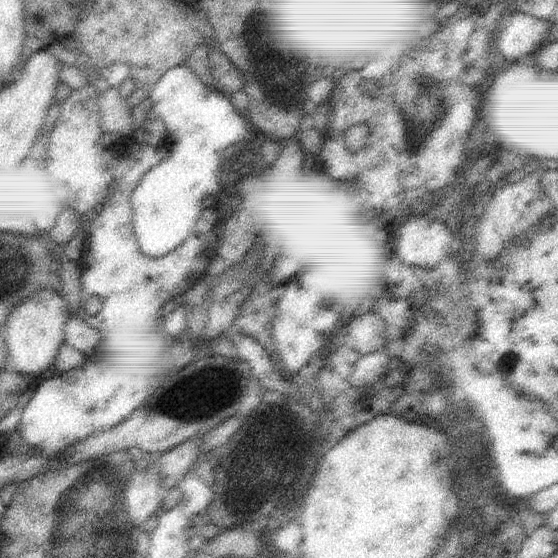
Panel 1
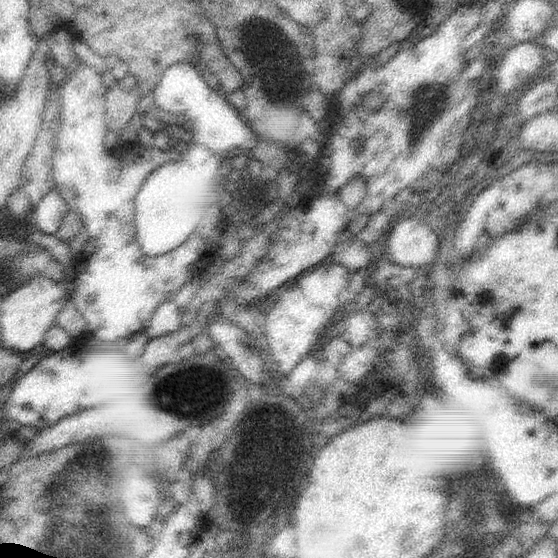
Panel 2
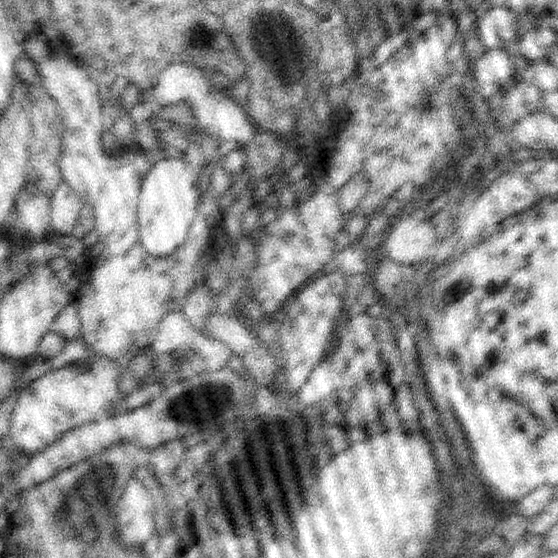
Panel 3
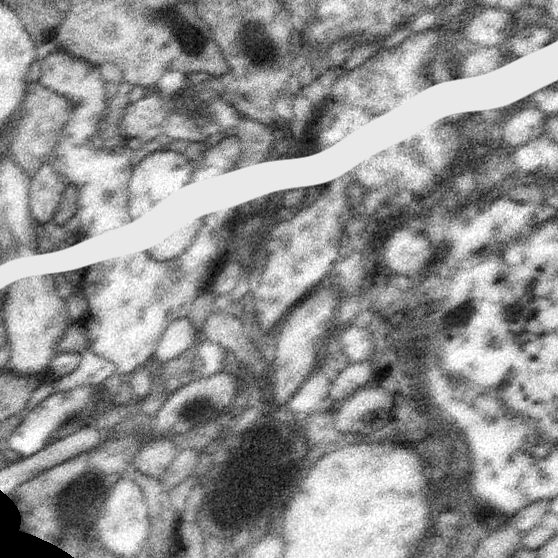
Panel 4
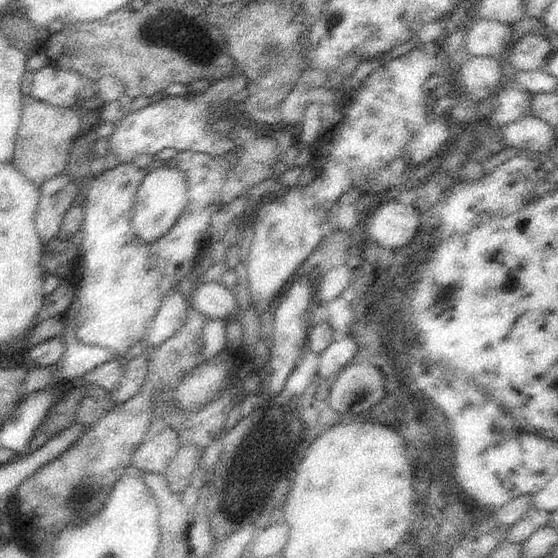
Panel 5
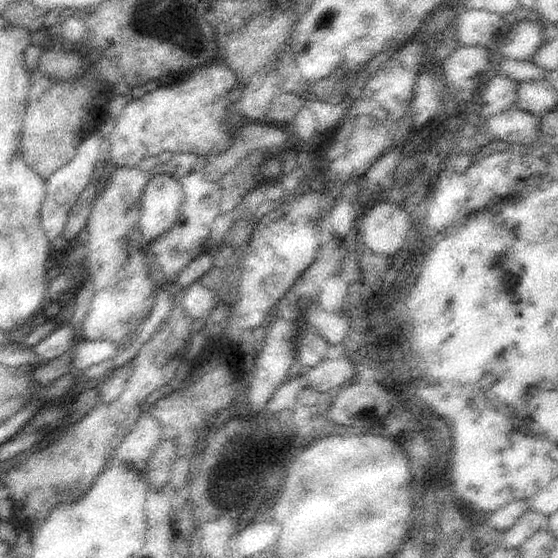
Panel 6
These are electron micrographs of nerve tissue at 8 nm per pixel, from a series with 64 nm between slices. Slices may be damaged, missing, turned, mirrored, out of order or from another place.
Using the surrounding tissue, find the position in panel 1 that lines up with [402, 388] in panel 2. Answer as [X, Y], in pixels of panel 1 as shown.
[403, 390]

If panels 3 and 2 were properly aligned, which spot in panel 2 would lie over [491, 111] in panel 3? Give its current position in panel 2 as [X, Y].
[499, 106]

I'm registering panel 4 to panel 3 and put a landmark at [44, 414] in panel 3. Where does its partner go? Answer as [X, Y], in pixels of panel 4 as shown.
[53, 423]

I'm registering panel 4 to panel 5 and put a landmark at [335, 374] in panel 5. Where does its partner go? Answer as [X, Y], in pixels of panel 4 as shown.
[340, 398]

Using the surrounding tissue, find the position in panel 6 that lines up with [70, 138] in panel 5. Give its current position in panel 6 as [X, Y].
[75, 128]

